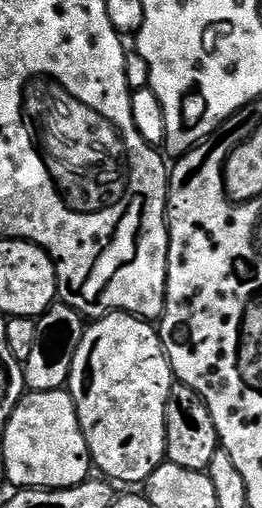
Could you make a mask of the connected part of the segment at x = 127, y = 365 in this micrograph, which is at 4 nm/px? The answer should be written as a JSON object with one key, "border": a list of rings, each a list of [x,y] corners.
{"border":[[[116,313],[94,320],[84,330],[83,340],[77,349],[77,357],[73,357],[69,390],[91,454],[91,462],[98,470],[100,467],[104,471],[102,474],[108,480],[116,484],[143,485],[164,463],[167,458],[165,413],[172,386],[171,362],[167,360],[158,330],[148,320],[141,319],[137,315]]]}

